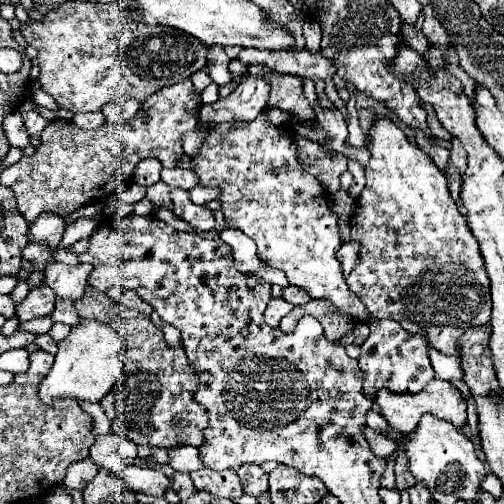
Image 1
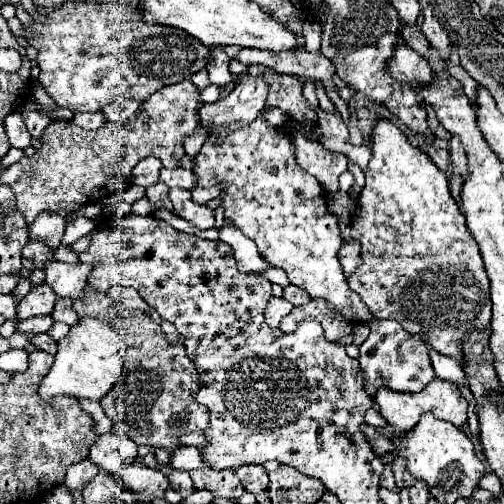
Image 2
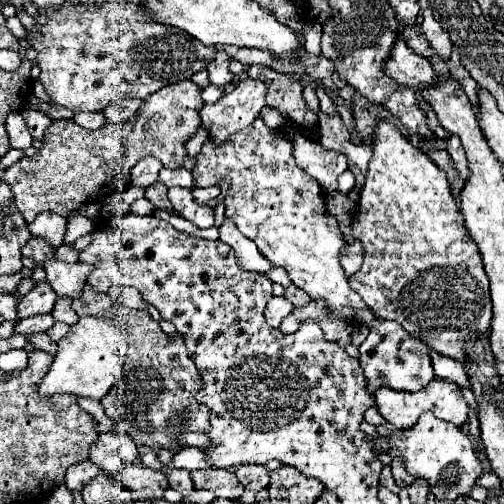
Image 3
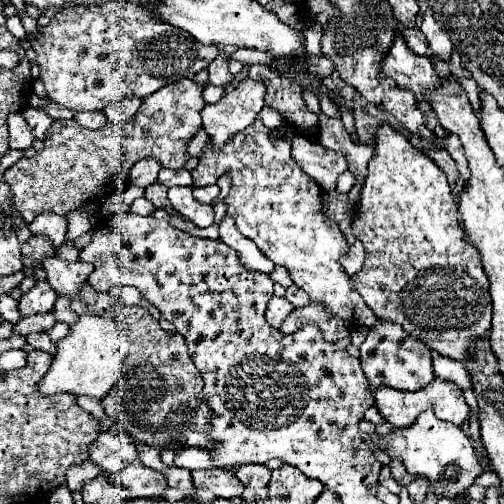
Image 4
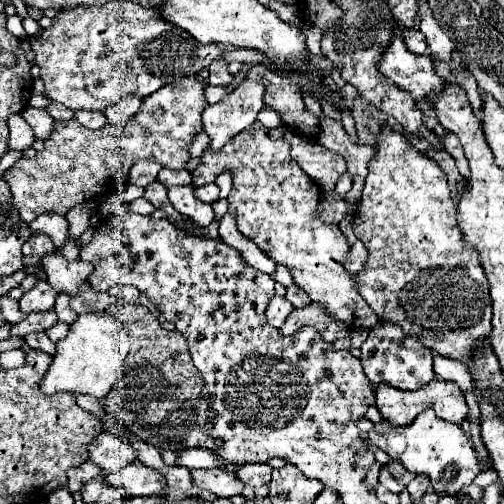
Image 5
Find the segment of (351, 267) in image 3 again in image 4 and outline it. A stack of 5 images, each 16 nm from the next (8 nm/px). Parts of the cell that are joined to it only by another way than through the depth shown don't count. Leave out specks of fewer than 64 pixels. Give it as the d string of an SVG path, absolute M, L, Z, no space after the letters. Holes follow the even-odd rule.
M360 240L350 244L346 254L342 256L342 266L344 266L346 274L350 274L350 276L356 274L362 268L362 264L364 264L364 256L366 256L366 252L364 252L364 246L360 244Z

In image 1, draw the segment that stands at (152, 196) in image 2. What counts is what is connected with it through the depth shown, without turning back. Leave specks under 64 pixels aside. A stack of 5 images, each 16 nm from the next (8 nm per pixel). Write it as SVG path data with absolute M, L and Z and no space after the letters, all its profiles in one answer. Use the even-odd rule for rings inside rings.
M156 182L154 186L148 188L146 198L154 204L156 208L167 208L172 210L173 204L170 198L171 188L164 184L164 182Z

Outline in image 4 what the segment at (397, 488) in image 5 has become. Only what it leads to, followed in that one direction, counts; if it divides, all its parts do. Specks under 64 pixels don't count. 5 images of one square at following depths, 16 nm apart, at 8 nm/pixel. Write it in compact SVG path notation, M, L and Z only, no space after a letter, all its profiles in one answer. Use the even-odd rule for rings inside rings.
M384 466L382 468L382 472L380 472L380 484L382 486L386 486L390 492L394 492L394 494L400 494L400 490L402 490L402 486L398 486L396 484L396 480L392 478L392 474L390 474L390 468L388 466Z

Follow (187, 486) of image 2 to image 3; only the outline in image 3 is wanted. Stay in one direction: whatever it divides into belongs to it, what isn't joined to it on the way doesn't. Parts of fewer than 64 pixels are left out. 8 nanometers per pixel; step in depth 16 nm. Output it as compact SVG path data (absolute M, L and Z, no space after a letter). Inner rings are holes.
M174 470L174 472L168 472L168 482L174 490L180 490L182 494L188 494L194 486L192 486L192 478L186 470Z

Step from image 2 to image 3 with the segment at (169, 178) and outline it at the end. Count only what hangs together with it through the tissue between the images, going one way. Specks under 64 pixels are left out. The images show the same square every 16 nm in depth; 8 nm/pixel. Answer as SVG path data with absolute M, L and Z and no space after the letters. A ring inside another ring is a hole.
M176 168L176 170L160 170L160 182L166 186L182 186L182 188L194 188L194 176L186 168Z

